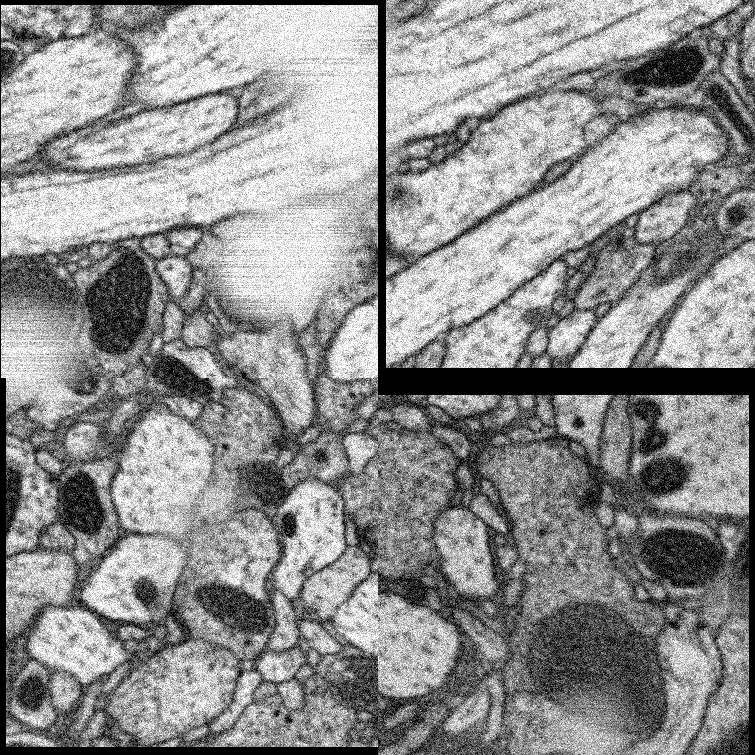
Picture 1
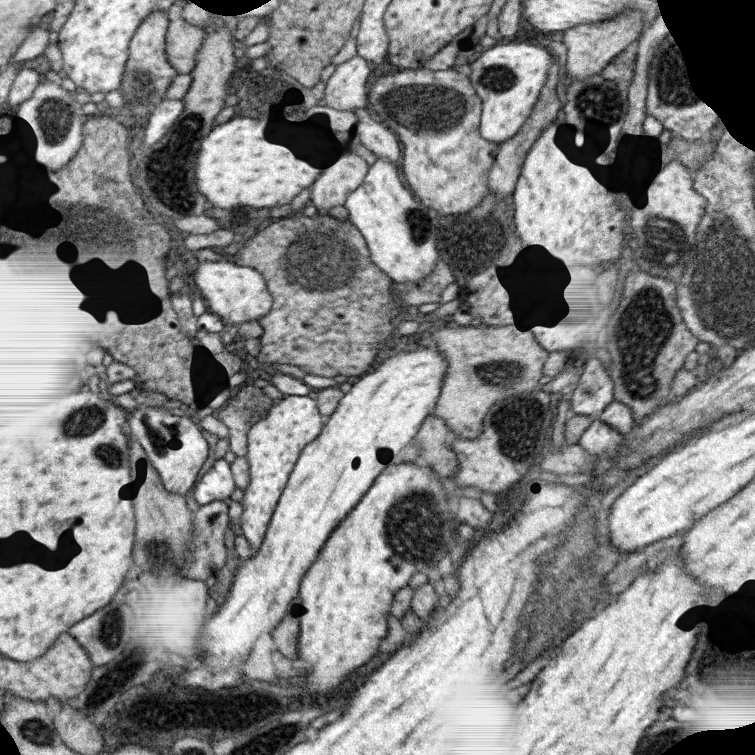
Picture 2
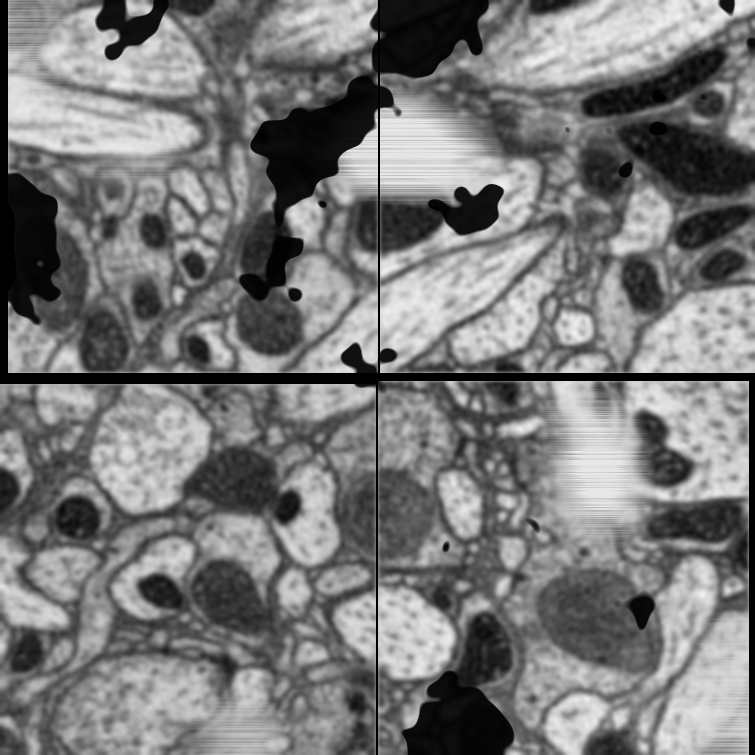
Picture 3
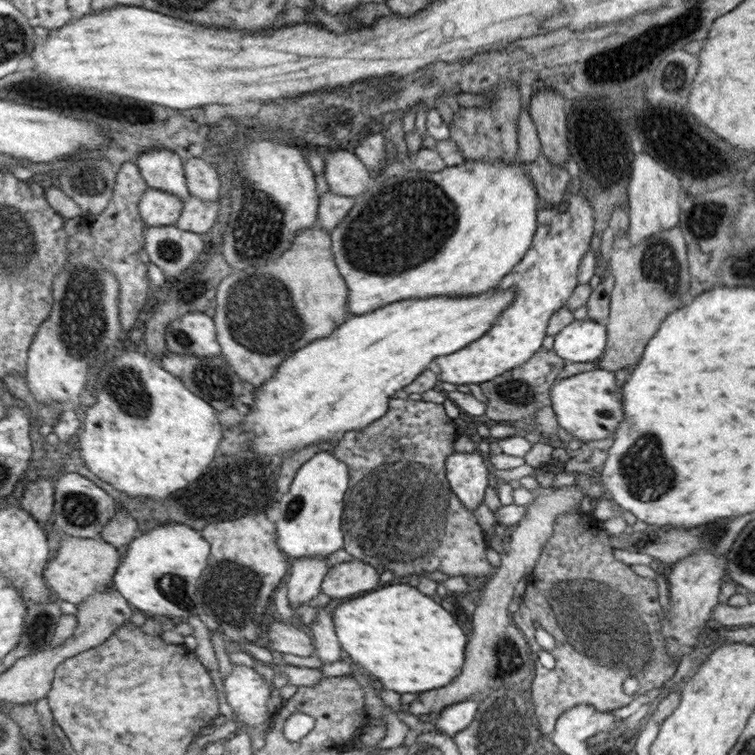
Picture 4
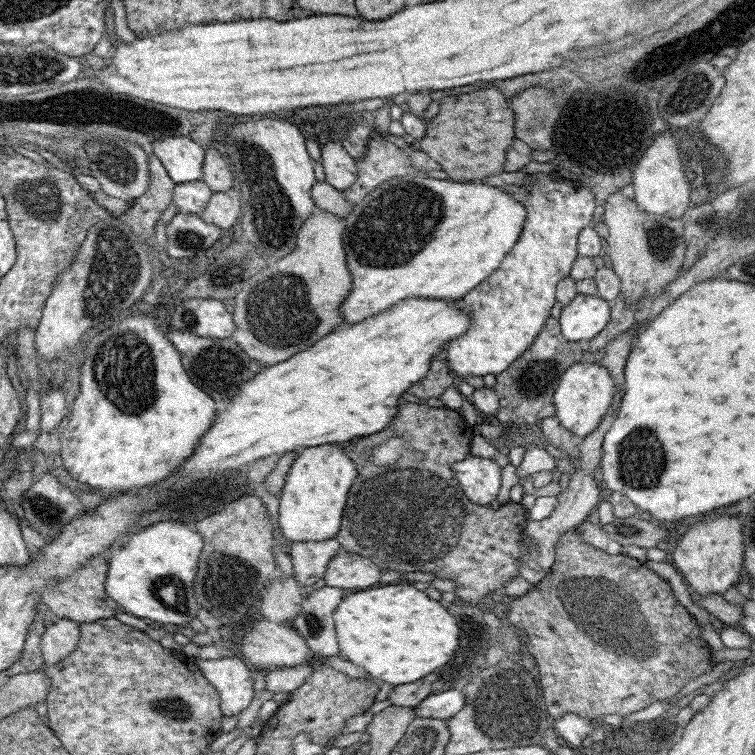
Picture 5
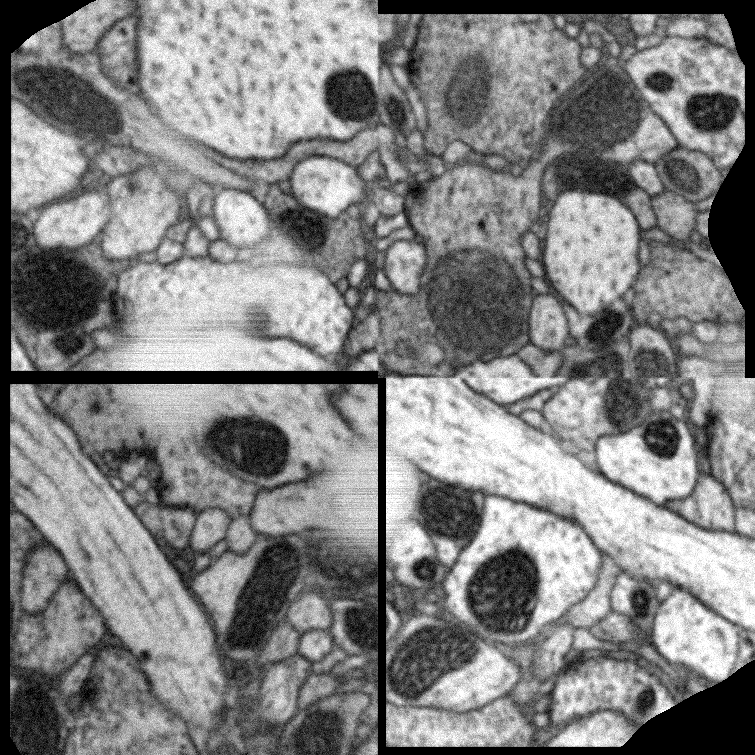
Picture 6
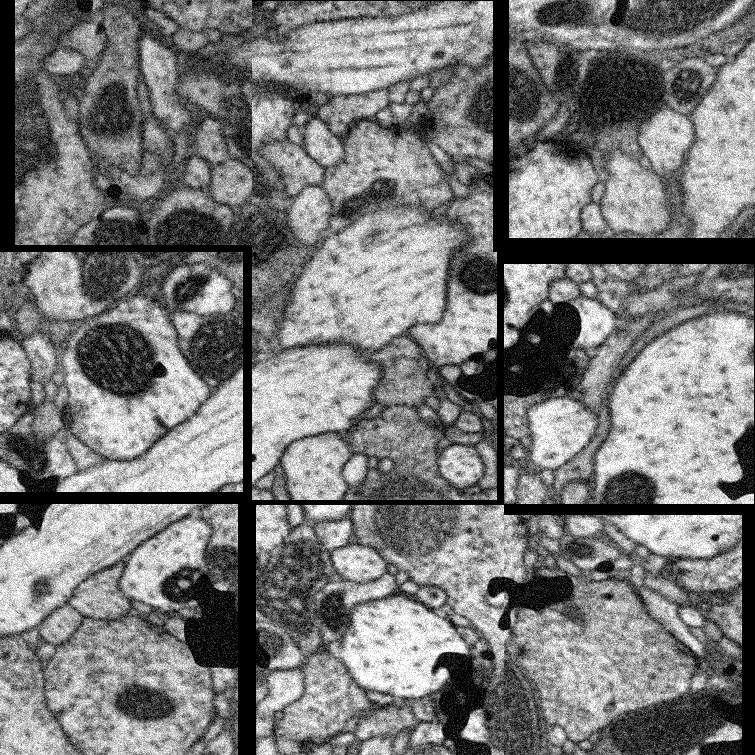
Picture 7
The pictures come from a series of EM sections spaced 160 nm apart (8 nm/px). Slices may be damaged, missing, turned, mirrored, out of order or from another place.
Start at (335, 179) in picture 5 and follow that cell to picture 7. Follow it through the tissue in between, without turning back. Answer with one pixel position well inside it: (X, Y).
(319, 142)

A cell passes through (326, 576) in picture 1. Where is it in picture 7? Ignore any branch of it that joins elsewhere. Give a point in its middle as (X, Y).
(355, 563)

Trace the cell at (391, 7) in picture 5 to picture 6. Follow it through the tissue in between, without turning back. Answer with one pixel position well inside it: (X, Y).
(44, 572)

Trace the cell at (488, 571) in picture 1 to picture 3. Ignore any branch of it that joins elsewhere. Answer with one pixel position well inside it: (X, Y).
(461, 497)

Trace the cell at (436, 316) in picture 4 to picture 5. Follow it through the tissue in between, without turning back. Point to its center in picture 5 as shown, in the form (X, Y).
(344, 388)

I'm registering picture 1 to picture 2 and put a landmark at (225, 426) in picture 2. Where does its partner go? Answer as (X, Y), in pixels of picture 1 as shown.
(523, 405)

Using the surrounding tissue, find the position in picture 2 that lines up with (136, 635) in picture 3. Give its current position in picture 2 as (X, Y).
(488, 38)

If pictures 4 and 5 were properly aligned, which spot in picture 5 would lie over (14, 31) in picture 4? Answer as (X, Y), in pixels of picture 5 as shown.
(45, 56)

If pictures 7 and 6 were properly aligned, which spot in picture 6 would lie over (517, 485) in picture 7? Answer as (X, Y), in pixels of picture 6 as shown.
(384, 221)

